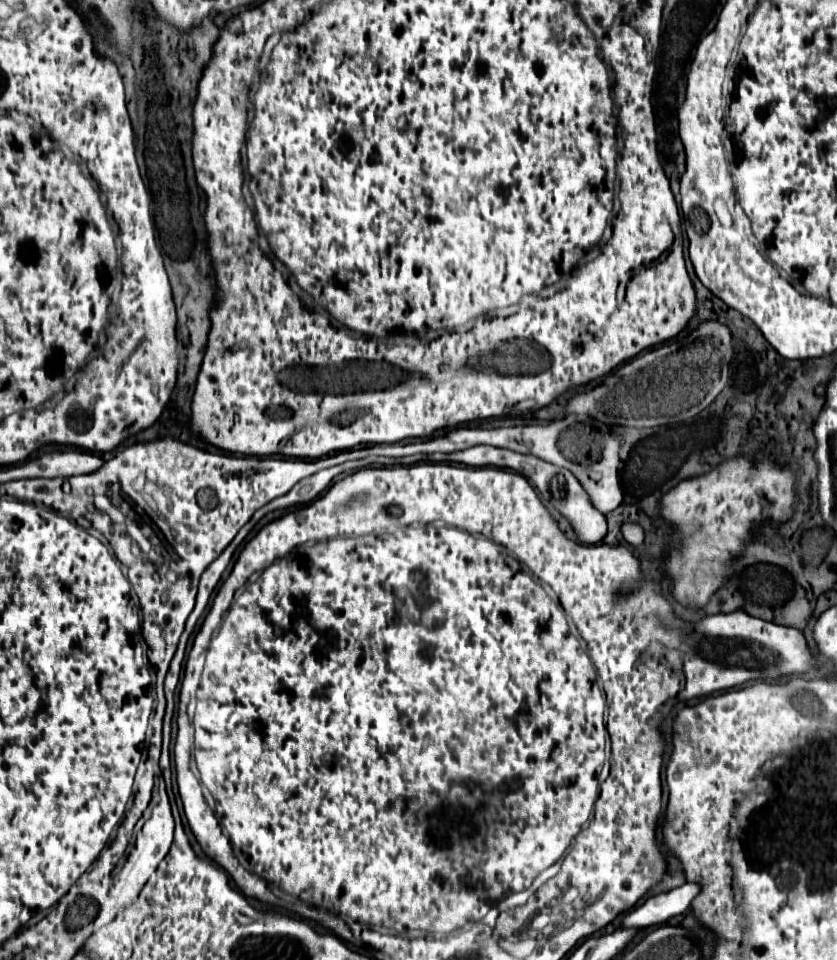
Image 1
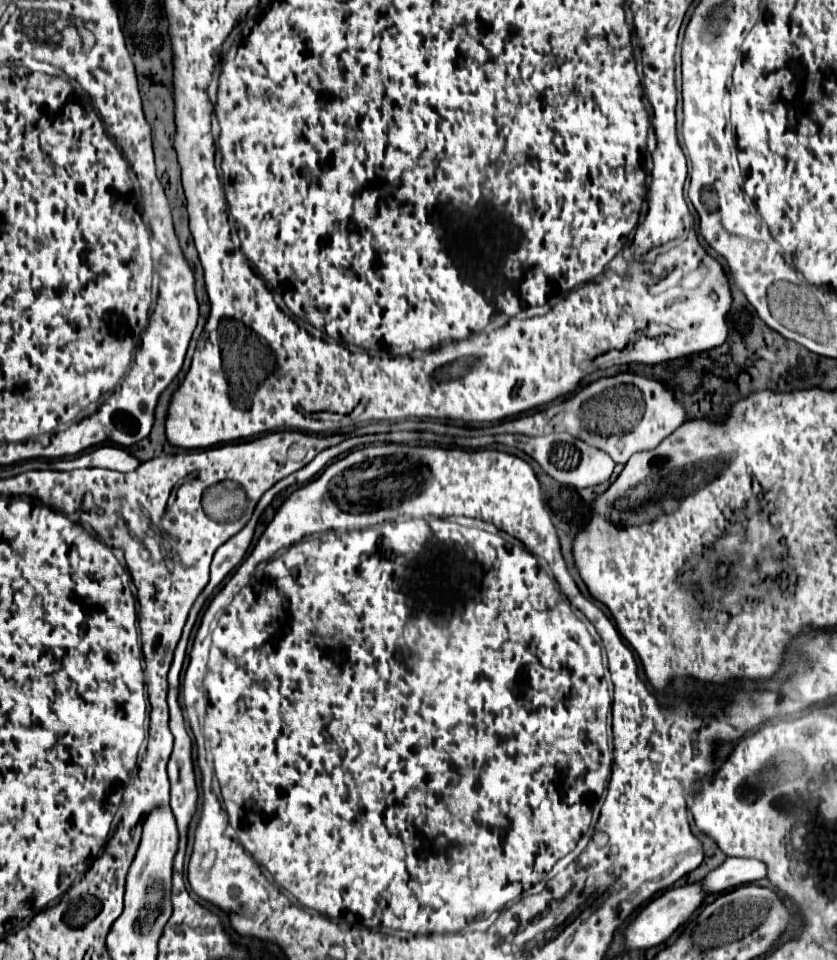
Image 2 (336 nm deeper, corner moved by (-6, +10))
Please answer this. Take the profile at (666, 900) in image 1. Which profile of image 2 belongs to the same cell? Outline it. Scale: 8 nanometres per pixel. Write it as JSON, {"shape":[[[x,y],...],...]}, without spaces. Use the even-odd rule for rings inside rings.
{"shape":[[[727,857],[717,869],[709,871],[699,885],[705,893],[723,893],[727,889],[763,879],[767,873],[765,865],[757,859],[739,859],[739,857]]]}

